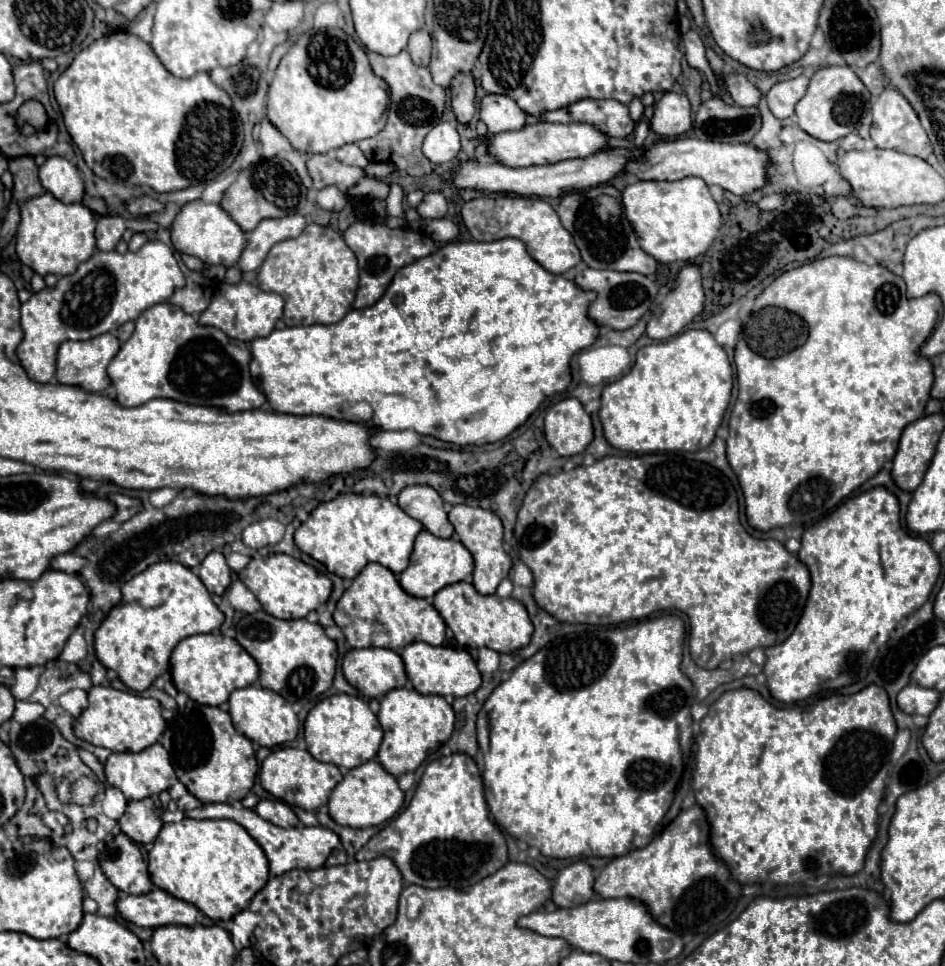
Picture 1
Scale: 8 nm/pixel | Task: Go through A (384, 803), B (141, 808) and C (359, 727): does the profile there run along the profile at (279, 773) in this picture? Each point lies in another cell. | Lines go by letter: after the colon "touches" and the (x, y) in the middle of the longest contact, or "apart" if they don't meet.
A: touches (332, 789)
B: apart
C: touches (323, 761)

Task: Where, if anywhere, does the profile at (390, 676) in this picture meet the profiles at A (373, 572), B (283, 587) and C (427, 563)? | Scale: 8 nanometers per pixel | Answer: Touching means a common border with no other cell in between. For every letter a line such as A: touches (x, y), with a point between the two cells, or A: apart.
A: touches (376, 646)
B: apart
C: apart

